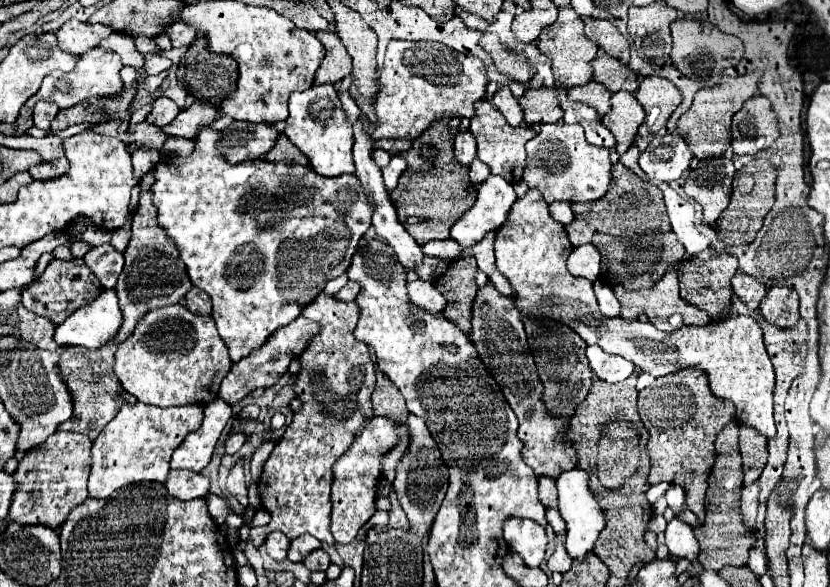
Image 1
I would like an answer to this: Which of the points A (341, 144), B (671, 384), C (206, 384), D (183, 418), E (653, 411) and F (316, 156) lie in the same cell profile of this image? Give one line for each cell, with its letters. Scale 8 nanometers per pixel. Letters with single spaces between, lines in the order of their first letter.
A F
B E
C
D

